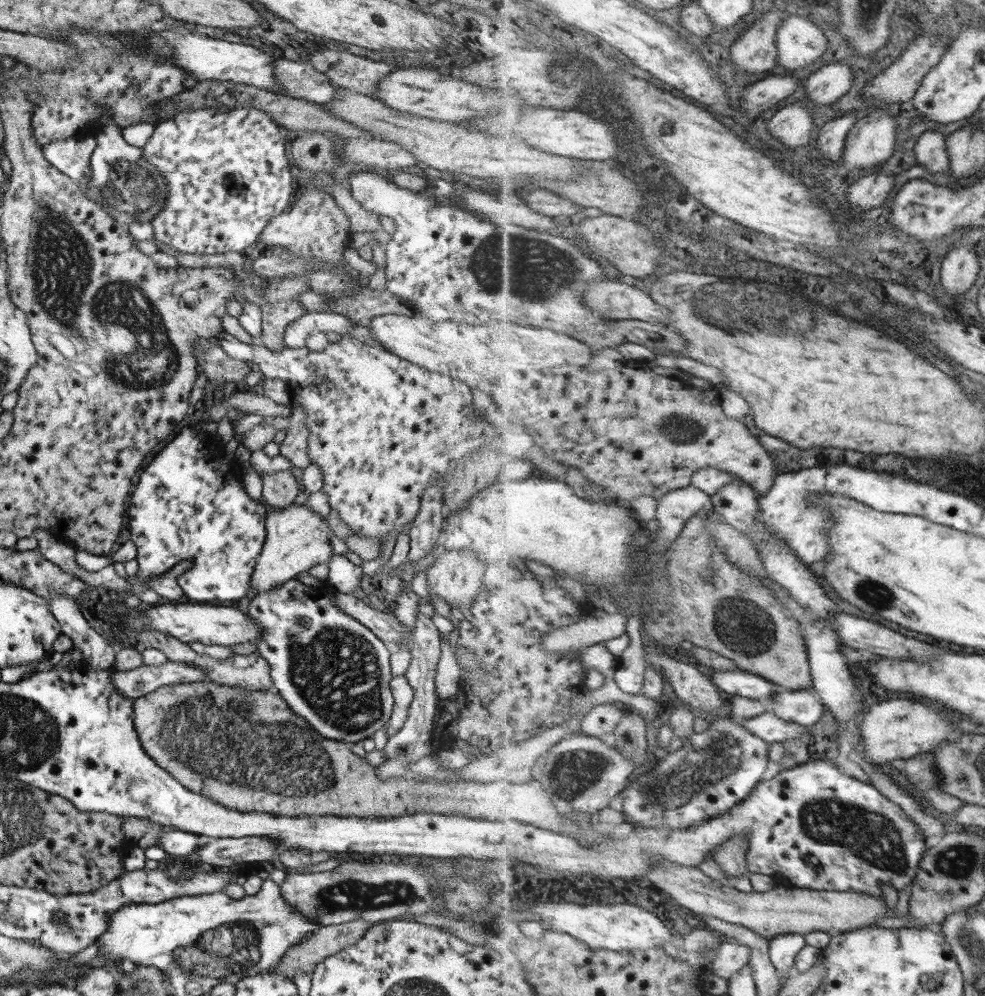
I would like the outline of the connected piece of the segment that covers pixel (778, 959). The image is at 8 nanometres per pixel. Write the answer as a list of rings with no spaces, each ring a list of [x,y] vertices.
[[[785,934],[770,941],[770,958],[785,978],[792,976],[797,954],[807,946],[804,935]]]

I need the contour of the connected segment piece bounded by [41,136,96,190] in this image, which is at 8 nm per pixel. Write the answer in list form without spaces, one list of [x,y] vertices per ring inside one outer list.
[[[91,136],[64,138],[41,147],[43,158],[82,188],[88,188],[90,154],[96,140]]]

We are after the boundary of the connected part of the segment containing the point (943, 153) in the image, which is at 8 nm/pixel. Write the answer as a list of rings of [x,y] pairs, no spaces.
[[[925,132],[917,141],[915,152],[918,164],[928,169],[931,174],[950,170],[951,157],[945,136],[941,132]]]

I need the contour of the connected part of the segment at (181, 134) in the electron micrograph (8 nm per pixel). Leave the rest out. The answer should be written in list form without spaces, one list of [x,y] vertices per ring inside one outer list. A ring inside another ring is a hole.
[[[253,107],[228,111],[212,108],[183,111],[154,125],[148,141],[141,148],[142,157],[163,178],[166,194],[161,211],[150,220],[153,239],[176,251],[193,254],[241,252],[257,242],[264,226],[291,200],[291,172],[285,157],[285,142],[273,119]]]

